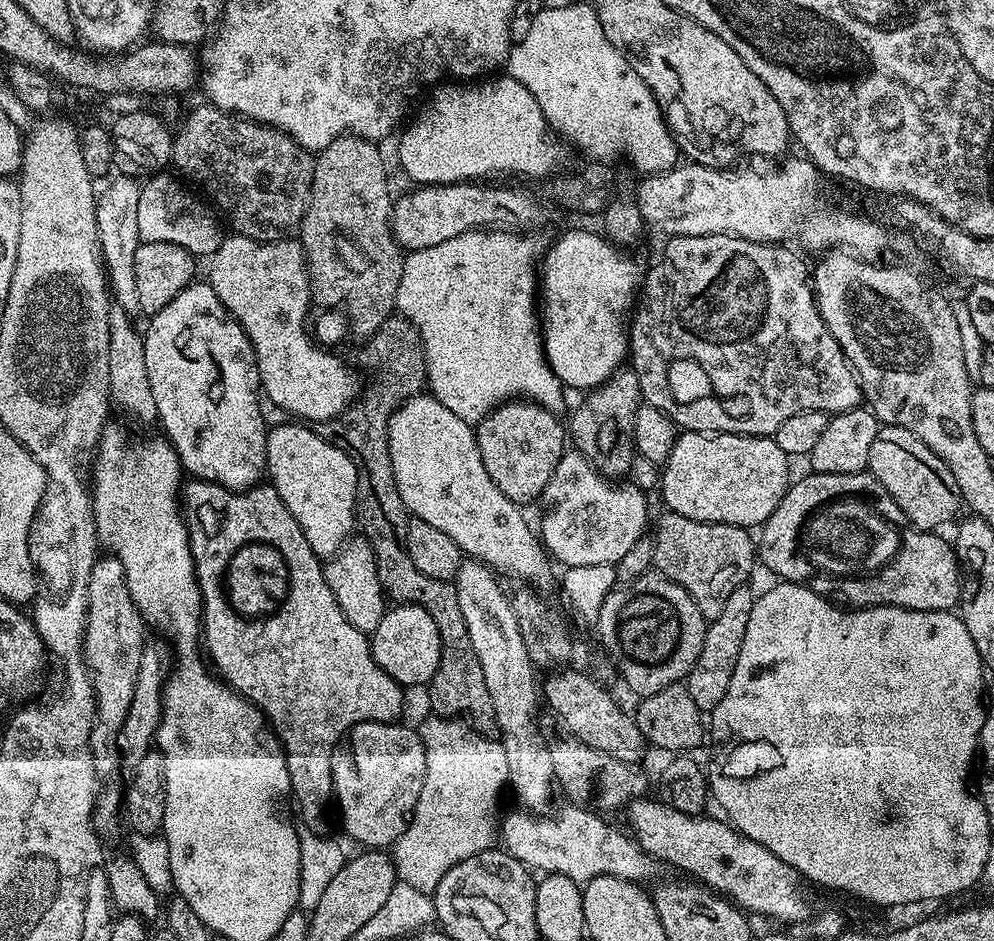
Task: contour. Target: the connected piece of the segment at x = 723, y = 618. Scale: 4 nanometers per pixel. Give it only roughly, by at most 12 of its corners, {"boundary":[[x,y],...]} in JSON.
{"boundary":[[745,586],[705,627],[686,677],[711,714],[730,687],[756,596]]}

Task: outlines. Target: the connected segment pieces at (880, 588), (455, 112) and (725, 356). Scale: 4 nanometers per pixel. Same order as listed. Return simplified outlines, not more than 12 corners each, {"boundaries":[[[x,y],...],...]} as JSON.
{"boundaries":[[[908,530],[883,568],[819,574],[810,586],[849,609],[946,612],[960,603],[955,547]],[[444,82],[399,133],[413,185],[555,177],[534,94]],[[674,236],[630,316],[630,368],[688,358],[685,432],[730,432],[756,400],[861,407],[809,265],[740,236]]]}

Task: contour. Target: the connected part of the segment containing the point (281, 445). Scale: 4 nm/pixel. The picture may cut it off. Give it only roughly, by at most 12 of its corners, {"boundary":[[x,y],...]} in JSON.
{"boundary":[[315,427],[268,428],[266,476],[310,550],[358,524],[356,467]]}

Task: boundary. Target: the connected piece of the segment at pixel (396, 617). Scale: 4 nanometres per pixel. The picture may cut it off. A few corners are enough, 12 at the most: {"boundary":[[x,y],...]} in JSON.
{"boundary":[[396,604],[370,634],[372,657],[402,686],[438,670],[438,626]]}

